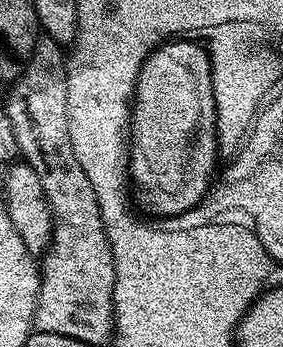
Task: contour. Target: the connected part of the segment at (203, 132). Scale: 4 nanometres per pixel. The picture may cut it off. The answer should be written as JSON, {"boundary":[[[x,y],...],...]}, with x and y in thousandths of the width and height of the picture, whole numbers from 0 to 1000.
{"boundary":[[[608,112],[544,141],[509,173],[509,190],[495,196],[495,213],[481,231],[481,265],[466,285],[466,323],[459,329],[459,510],[495,530],[523,579],[590,625],[640,625],[647,614],[668,614],[724,576],[735,542],[749,533],[749,507],[770,487],[770,421],[763,412],[763,300],[756,297],[756,251],[749,248],[749,170],[735,161],[731,138],[717,127],[689,130],[678,112]]]}

